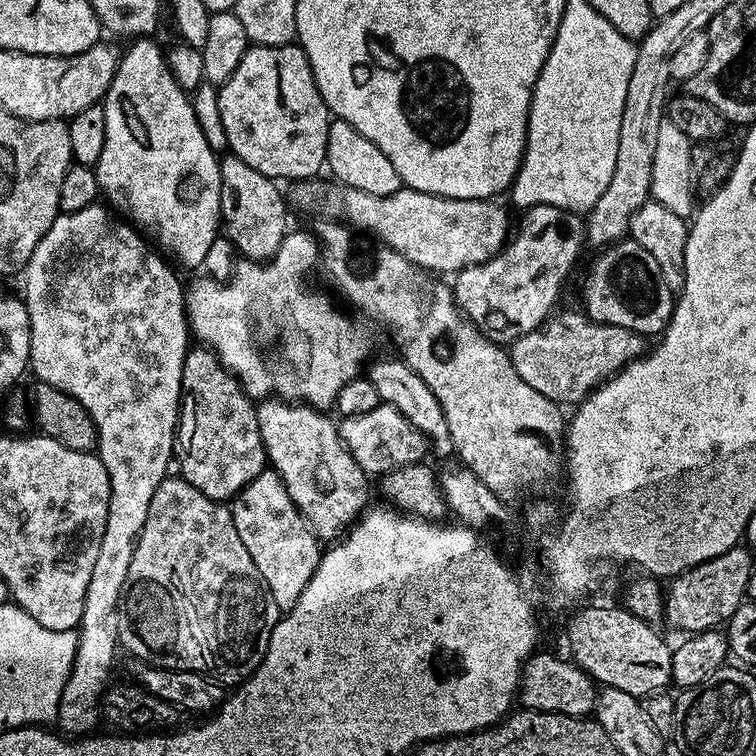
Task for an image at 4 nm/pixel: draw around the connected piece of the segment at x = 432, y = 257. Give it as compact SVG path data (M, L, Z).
M331 179L298 180L287 189L286 200L300 212L321 212L332 222L343 222L353 229L373 232L381 245L393 248L425 273L449 272L455 274L464 268L484 264L500 253L510 236L508 212L491 199L459 200L419 192L401 186L389 196L366 194L349 184Z

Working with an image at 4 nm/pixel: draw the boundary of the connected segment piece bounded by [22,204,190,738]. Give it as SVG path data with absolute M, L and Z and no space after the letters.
M95 204L83 208L80 211L61 213L51 224L50 230L43 236L41 242L35 247L34 254L24 267L24 293L22 299L28 317L30 318L30 368L36 371L36 380L41 384L49 384L82 402L82 406L90 414L90 418L96 427L96 448L100 460L106 466L106 474L110 478L110 510L107 511L106 534L102 536L99 546L97 561L94 562L93 573L90 576L90 584L86 590L86 598L83 602L83 614L78 625L77 646L75 658L72 662L71 674L63 686L60 701L56 707L55 723L60 724L59 731L70 738L82 738L93 733L97 722L100 722L100 707L104 693L109 685L110 672L116 656L116 648L120 643L119 605L121 594L124 592L126 575L129 574L130 561L136 549L136 540L144 529L146 517L150 510L150 501L154 498L155 490L169 475L168 463L174 460L174 441L176 438L176 425L180 418L180 387L182 386L182 374L179 370L173 372L152 372L152 360L176 360L183 361L184 355L190 347L190 325L186 311L186 292L180 289L180 280L173 270L162 260L164 259L150 244L145 244L145 237L129 223L112 218L100 205Z

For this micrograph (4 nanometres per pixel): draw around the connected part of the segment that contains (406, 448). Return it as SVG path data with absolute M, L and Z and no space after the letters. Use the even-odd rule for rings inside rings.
M382 402L366 414L343 417L338 427L346 450L369 478L382 478L407 464L421 463L430 452L428 439L392 404Z

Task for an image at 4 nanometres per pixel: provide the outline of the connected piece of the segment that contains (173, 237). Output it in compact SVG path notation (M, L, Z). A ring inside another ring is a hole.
M136 38L129 44L132 45L128 49L123 49L112 85L102 101L106 114L106 146L102 146L102 158L94 165L100 191L103 199L121 208L141 233L156 239L155 247L161 253L169 252L178 263L199 269L207 250L218 237L216 227L218 230L222 224L220 161L203 137L189 93L180 88L168 69L165 49L160 49L152 38Z

